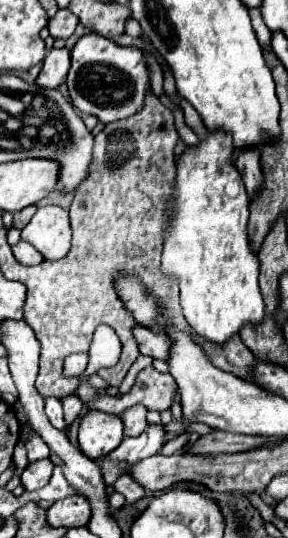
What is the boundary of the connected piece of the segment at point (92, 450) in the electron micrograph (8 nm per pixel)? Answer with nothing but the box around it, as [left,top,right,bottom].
[78,411,124,459]

